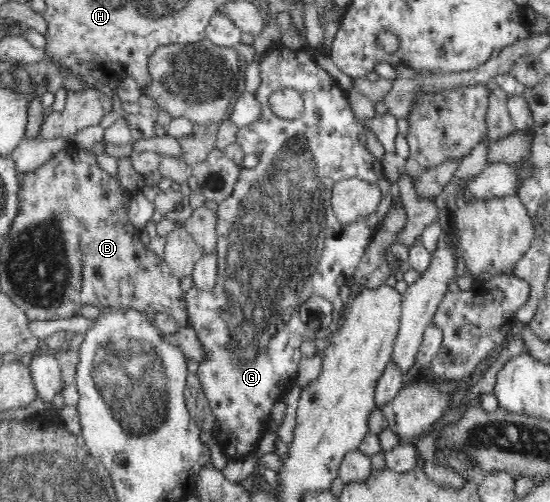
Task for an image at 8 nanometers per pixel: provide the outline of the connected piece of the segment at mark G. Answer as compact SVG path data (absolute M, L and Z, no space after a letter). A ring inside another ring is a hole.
M276 45L272 47L267 53L264 53L260 59L258 59L259 69L260 69L260 86L255 92L255 97L260 103L261 113L258 116L256 122L251 122L250 124L240 128L237 131L237 143L242 147L242 150L245 152L244 160L242 160L242 169L238 172L238 180L232 190L232 194L219 203L217 213L217 260L218 260L218 277L217 284L214 286L213 290L206 292L204 290L198 289L196 286L192 287L188 292L185 293L186 300L186 309L188 314L188 324L190 327L196 331L198 335L198 341L202 341L202 349L206 353L206 358L202 360L203 362L199 364L197 369L197 376L207 402L209 403L210 412L212 416L215 417L215 429L213 430L214 436L217 438L217 442L224 454L230 460L239 460L242 456L253 454L254 448L258 444L259 440L264 434L266 424L271 416L271 410L274 404L278 400L282 399L285 392L290 390L294 385L297 385L296 378L298 377L298 366L302 359L300 358L300 344L302 344L302 338L292 338L292 334L278 334L278 318L282 318L282 304L288 304L286 310L300 310L302 304L304 304L304 292L314 292L314 295L319 295L320 297L326 299L332 303L334 310L333 313L336 318L339 317L343 310L343 303L340 299L340 288L344 286L344 283L347 280L352 280L354 277L355 271L358 269L360 262L362 261L362 256L366 252L366 248L371 242L371 238L376 230L379 228L380 223L384 220L386 213L389 211L389 207L392 203L392 194L390 193L390 183L388 179L384 176L382 170L382 161L379 158L374 157L368 149L358 141L360 134L365 129L364 120L355 117L356 114L352 111L350 107L350 102L347 101L347 93L338 82L330 75L326 70L322 69L318 63L316 63L315 57L319 54L321 50L312 49L307 46L307 49L304 47L302 49L292 50L284 45ZM278 88L292 88L297 90L304 100L304 110L303 113L294 120L282 119L274 112L272 112L272 107L268 103L268 98L274 90ZM358 177L362 180L367 180L368 182L374 183L381 192L381 201L377 206L377 209L367 217L359 219L357 222L346 226L336 218L334 211L331 207L331 188L335 182L338 182L342 179ZM284 352L298 352L298 358L292 358Z

